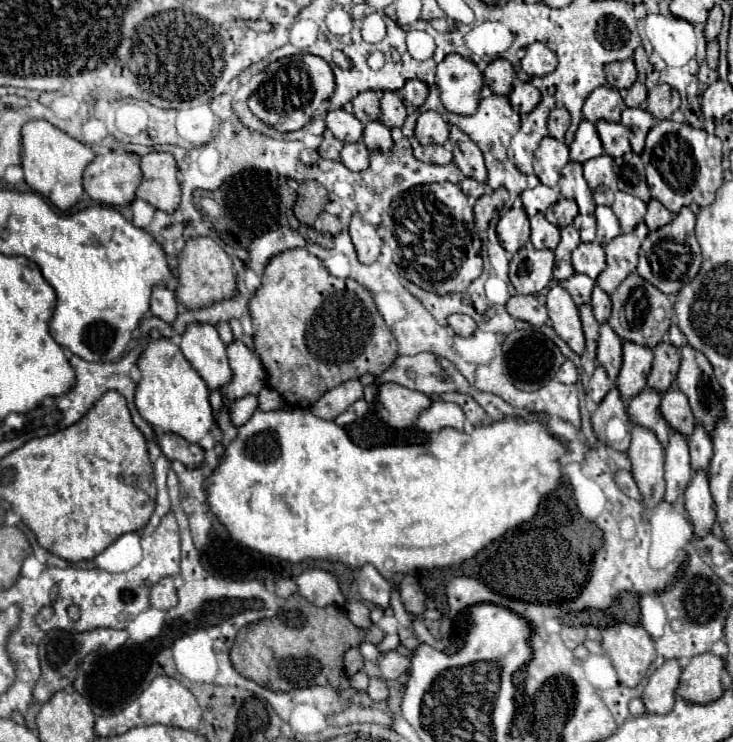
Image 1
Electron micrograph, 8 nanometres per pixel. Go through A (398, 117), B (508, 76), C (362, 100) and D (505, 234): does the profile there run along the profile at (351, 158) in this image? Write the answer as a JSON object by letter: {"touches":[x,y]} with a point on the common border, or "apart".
{"A":"apart","B":"apart","C":"apart","D":"apart"}

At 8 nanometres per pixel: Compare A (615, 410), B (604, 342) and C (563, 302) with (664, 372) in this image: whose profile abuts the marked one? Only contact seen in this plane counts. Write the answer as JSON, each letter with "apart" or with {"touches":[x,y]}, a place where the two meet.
{"A":"apart","B":"apart","C":"apart"}

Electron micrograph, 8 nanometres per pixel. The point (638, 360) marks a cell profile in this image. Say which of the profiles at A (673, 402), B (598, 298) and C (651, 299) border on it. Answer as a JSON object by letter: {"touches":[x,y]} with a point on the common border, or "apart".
{"A":"apart","B":"apart","C":{"touches":[638,344]}}

